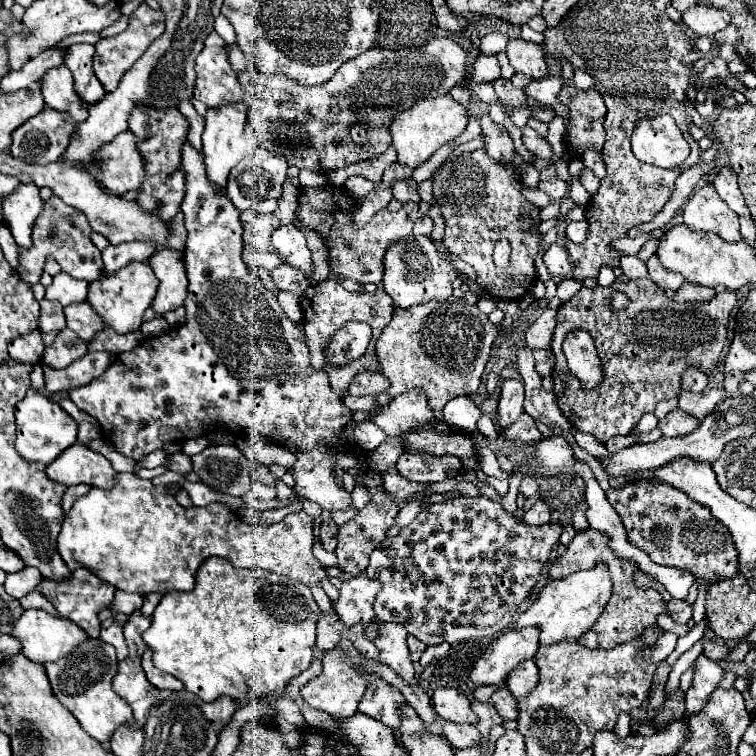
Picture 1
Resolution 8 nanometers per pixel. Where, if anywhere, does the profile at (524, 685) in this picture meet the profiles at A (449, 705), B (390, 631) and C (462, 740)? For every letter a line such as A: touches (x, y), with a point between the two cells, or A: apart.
A: apart
B: apart
C: apart

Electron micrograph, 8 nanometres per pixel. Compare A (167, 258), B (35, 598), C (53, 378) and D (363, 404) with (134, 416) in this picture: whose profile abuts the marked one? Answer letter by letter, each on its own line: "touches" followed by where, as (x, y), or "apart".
A: touches (186, 278)
B: apart
C: touches (97, 376)
D: touches (346, 406)

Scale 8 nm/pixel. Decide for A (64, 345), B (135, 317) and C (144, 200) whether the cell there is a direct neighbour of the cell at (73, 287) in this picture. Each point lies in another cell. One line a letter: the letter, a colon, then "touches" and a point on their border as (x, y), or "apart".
A: apart
B: touches (87, 291)
C: apart

